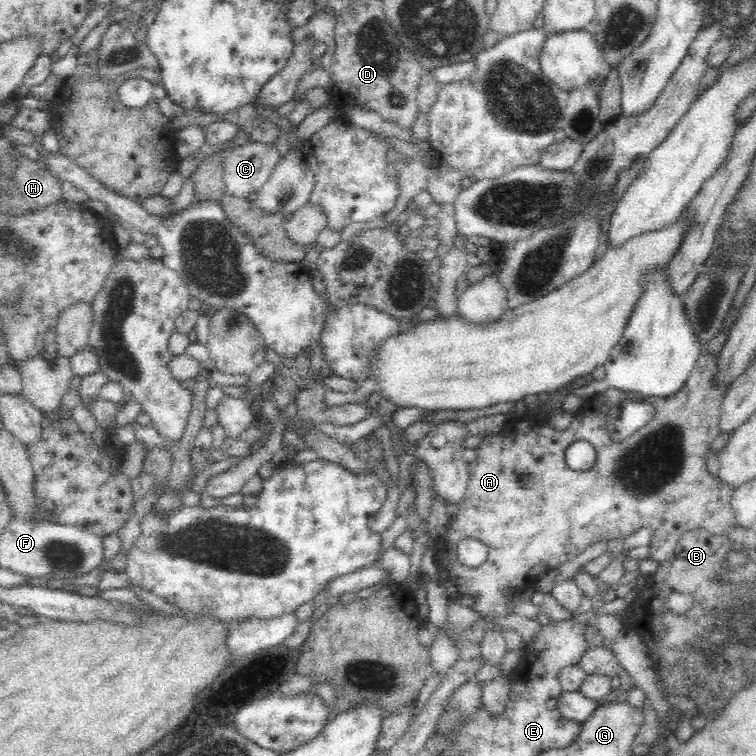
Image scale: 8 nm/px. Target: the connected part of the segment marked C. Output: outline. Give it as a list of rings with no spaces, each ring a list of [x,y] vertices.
[[[251,141],[229,151],[221,163],[225,194],[248,198],[268,182],[280,160],[276,144]]]

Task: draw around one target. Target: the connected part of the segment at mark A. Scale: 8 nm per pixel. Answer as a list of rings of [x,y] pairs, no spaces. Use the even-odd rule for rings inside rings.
[[[703,351],[684,386],[676,394],[642,399],[654,406],[655,415],[620,442],[613,442],[608,435],[606,416],[612,406],[624,400],[636,401],[640,397],[635,392],[612,387],[605,387],[602,394],[584,401],[566,430],[542,426],[538,432],[528,431],[528,434],[520,435],[518,442],[510,442],[508,438],[506,442],[500,442],[500,434],[486,435],[475,448],[475,460],[468,463],[466,495],[459,503],[456,520],[452,525],[448,524],[442,537],[432,542],[439,567],[438,582],[446,588],[448,604],[466,606],[482,618],[494,621],[494,618],[510,612],[508,604],[512,597],[514,600],[534,586],[547,571],[578,556],[590,544],[624,540],[638,528],[648,528],[653,532],[649,558],[662,563],[673,554],[674,546],[686,532],[704,528],[712,535],[729,535],[734,531],[737,523],[730,505],[733,490],[727,484],[720,486],[716,476],[712,476],[705,467],[706,453],[720,433],[721,404],[728,390],[727,384],[715,378],[717,355]],[[577,440],[586,440],[596,449],[594,466],[588,470],[572,470],[565,461],[568,445]],[[524,475],[528,477],[528,484],[521,486]],[[465,539],[477,539],[487,546],[487,560],[482,566],[469,568],[460,563],[456,550]]]

